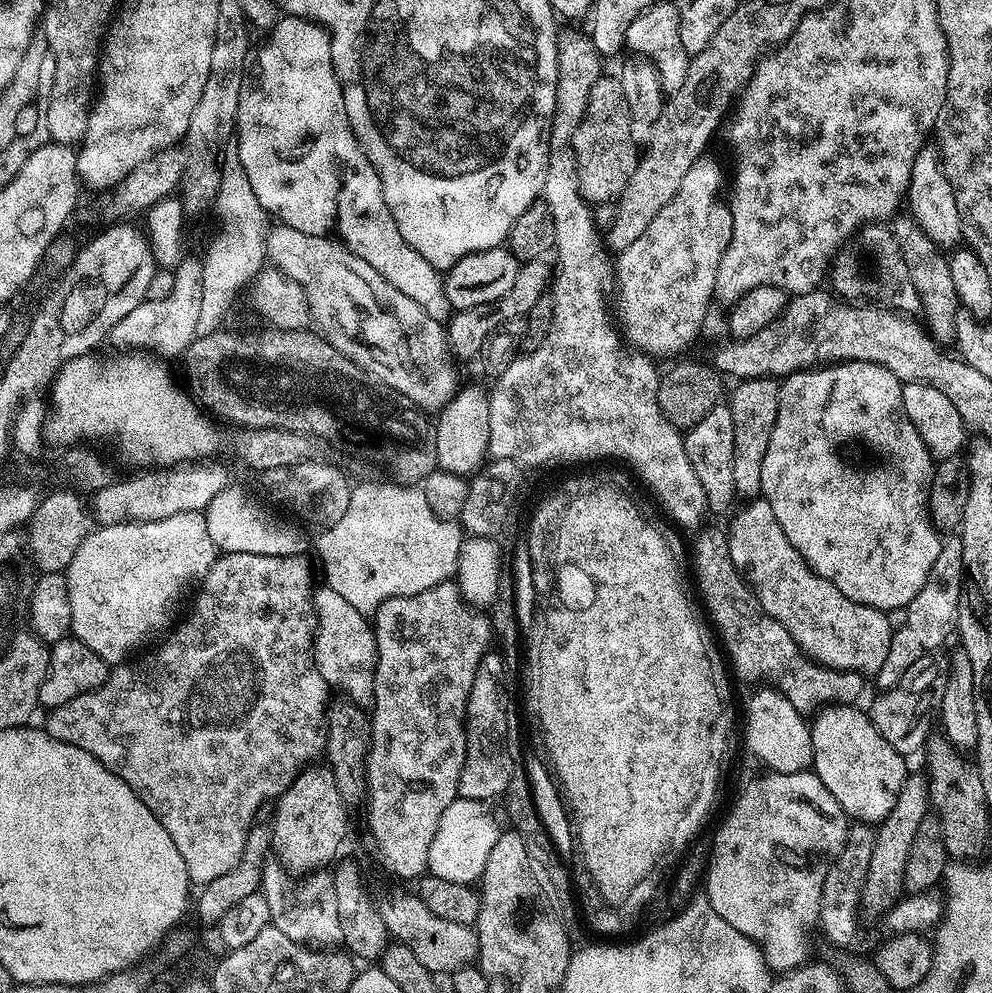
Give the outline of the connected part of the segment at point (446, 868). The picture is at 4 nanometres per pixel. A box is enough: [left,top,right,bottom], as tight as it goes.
[428,798,502,885]

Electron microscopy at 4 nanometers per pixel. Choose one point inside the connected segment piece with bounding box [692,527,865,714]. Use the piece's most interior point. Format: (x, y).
(762, 653)

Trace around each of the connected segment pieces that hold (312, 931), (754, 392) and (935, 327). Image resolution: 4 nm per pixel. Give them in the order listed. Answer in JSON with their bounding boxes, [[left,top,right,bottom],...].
[[264,870,342,950],[727,376,780,501],[890,215,962,346]]

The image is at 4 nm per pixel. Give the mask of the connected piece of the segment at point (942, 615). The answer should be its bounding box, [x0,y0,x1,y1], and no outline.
[874,534,964,689]

